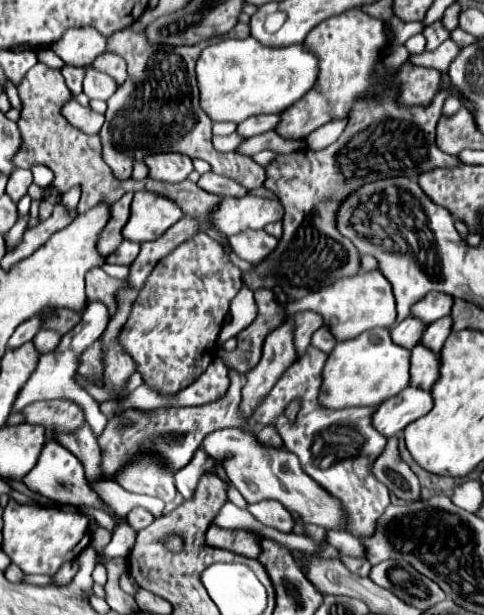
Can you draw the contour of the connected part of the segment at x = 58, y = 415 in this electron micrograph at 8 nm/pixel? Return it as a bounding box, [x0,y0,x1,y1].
[23,401,83,439]

